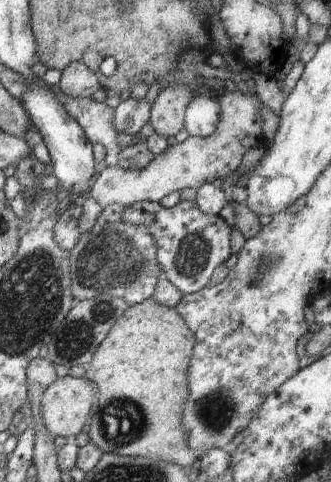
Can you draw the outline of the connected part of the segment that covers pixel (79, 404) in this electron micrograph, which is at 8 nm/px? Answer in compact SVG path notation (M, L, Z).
M66 375L52 382L42 396L41 414L47 430L55 437L64 436L73 440L79 432L86 430L93 402L97 400L99 387L89 379L82 379Z

